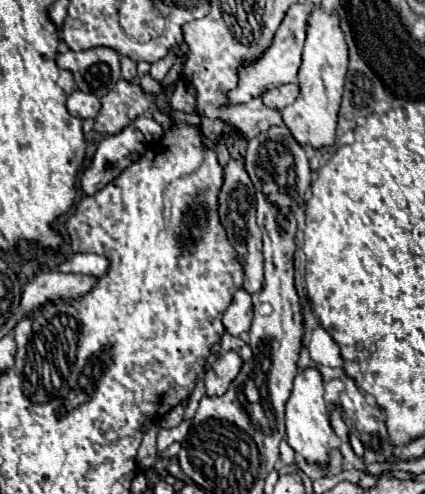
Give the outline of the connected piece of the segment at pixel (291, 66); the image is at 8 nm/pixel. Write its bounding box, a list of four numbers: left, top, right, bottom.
[227,3,311,105]

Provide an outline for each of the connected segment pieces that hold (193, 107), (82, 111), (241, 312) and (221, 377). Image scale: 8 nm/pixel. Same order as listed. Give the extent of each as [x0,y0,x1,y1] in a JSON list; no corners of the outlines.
[[171,81,197,113],[67,89,101,119],[223,289,253,335],[203,351,243,397]]

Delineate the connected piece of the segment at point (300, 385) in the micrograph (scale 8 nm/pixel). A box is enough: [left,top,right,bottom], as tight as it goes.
[287,367,333,467]

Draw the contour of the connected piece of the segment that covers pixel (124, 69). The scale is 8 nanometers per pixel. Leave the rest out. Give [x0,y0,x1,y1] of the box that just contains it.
[121,57,137,81]

